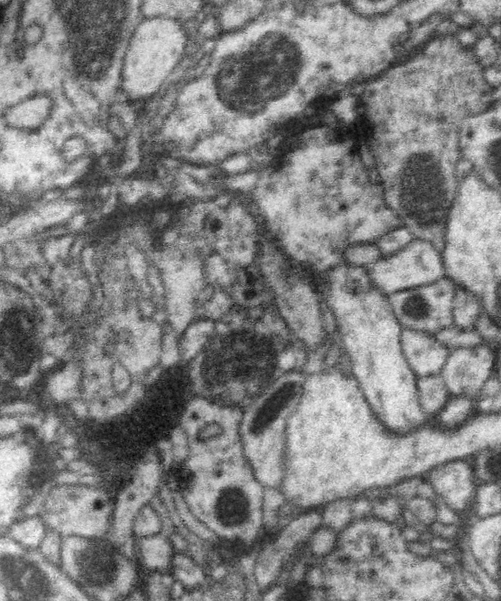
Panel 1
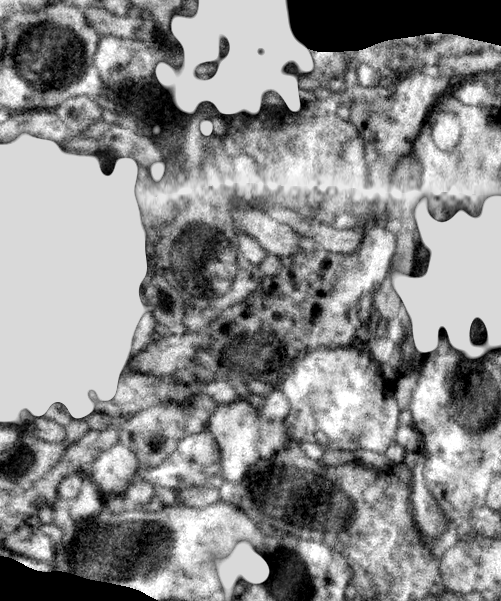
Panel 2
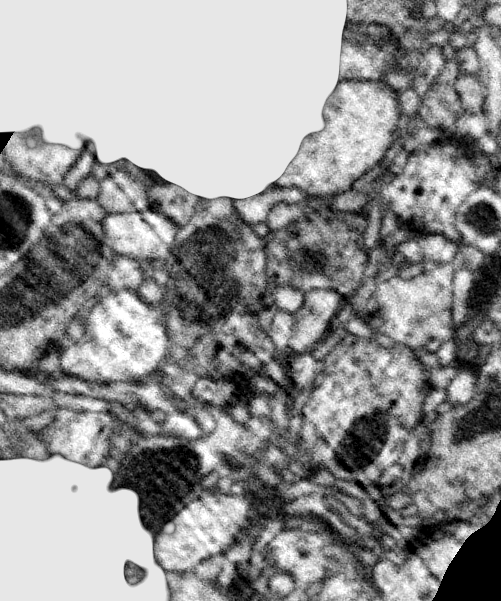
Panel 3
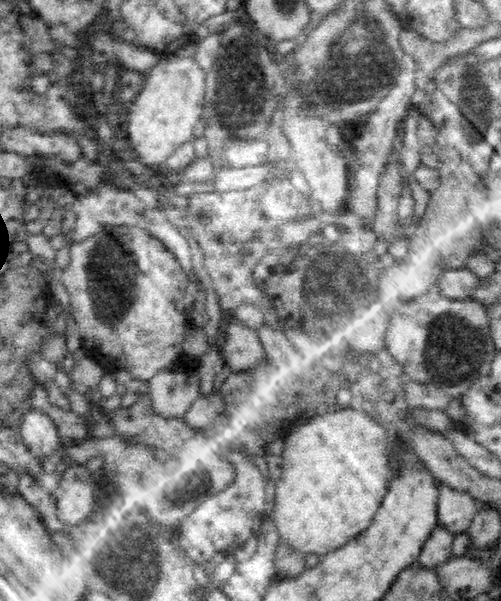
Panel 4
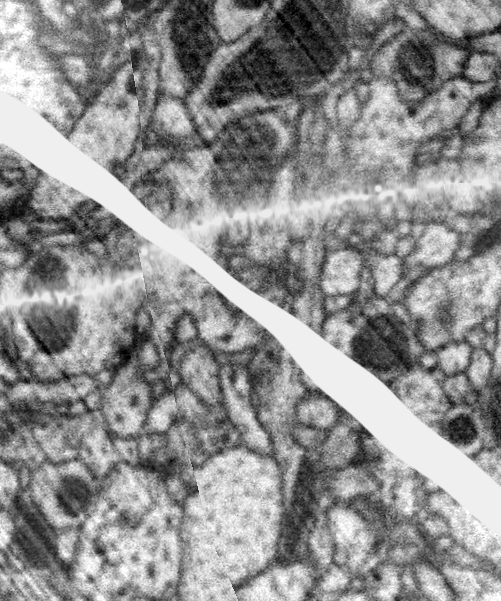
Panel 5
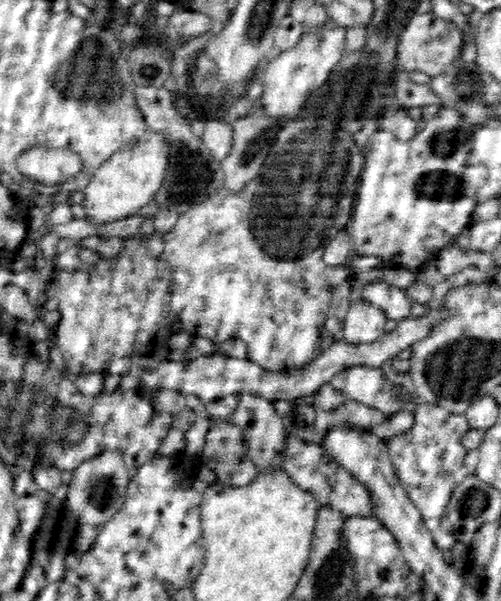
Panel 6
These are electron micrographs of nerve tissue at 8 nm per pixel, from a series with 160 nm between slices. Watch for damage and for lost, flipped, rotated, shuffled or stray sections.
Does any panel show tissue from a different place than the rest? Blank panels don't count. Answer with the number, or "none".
none

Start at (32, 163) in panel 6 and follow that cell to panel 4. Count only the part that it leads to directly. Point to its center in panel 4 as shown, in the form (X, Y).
(62, 146)

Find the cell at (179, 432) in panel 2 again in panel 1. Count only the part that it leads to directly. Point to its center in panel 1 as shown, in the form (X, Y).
(426, 356)

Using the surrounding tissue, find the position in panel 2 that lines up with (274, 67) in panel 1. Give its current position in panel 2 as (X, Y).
(467, 411)

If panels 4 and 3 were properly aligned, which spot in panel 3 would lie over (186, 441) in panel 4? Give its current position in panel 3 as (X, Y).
(415, 259)

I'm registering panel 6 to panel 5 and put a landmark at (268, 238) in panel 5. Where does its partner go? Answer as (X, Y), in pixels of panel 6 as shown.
(307, 276)

